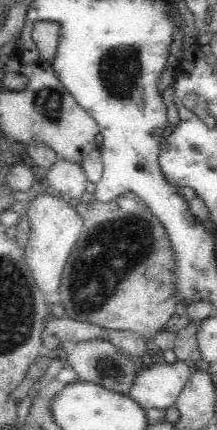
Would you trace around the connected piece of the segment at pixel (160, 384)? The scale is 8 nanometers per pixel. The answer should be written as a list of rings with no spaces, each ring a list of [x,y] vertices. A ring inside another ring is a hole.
[[[175,361],[172,364],[139,365],[130,398],[146,410],[166,410],[173,406],[190,380],[192,364]]]

